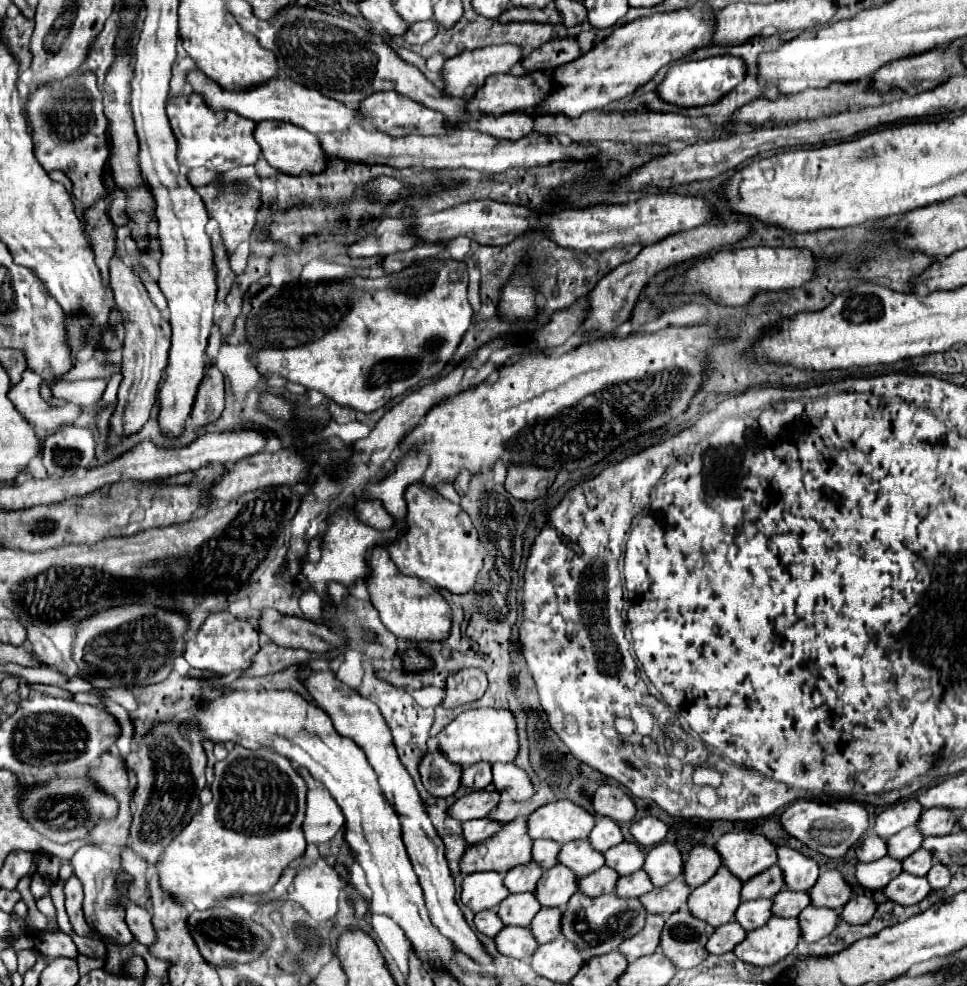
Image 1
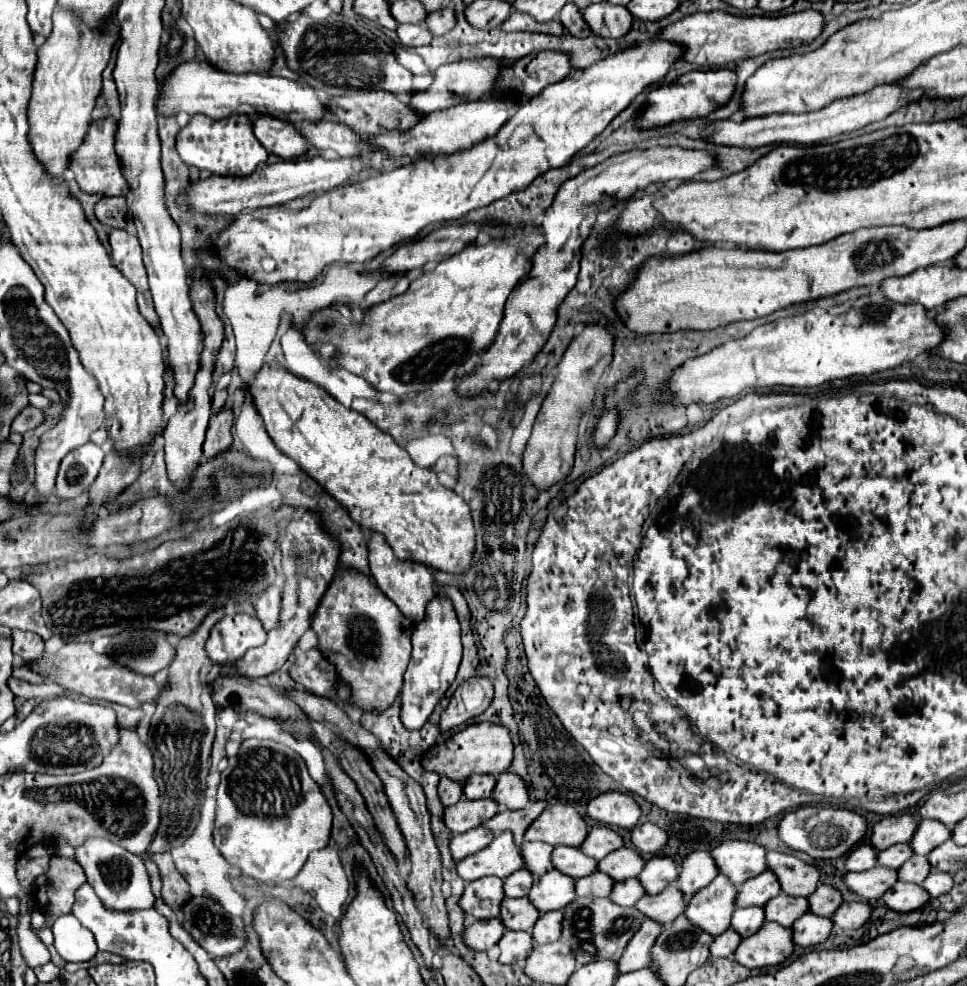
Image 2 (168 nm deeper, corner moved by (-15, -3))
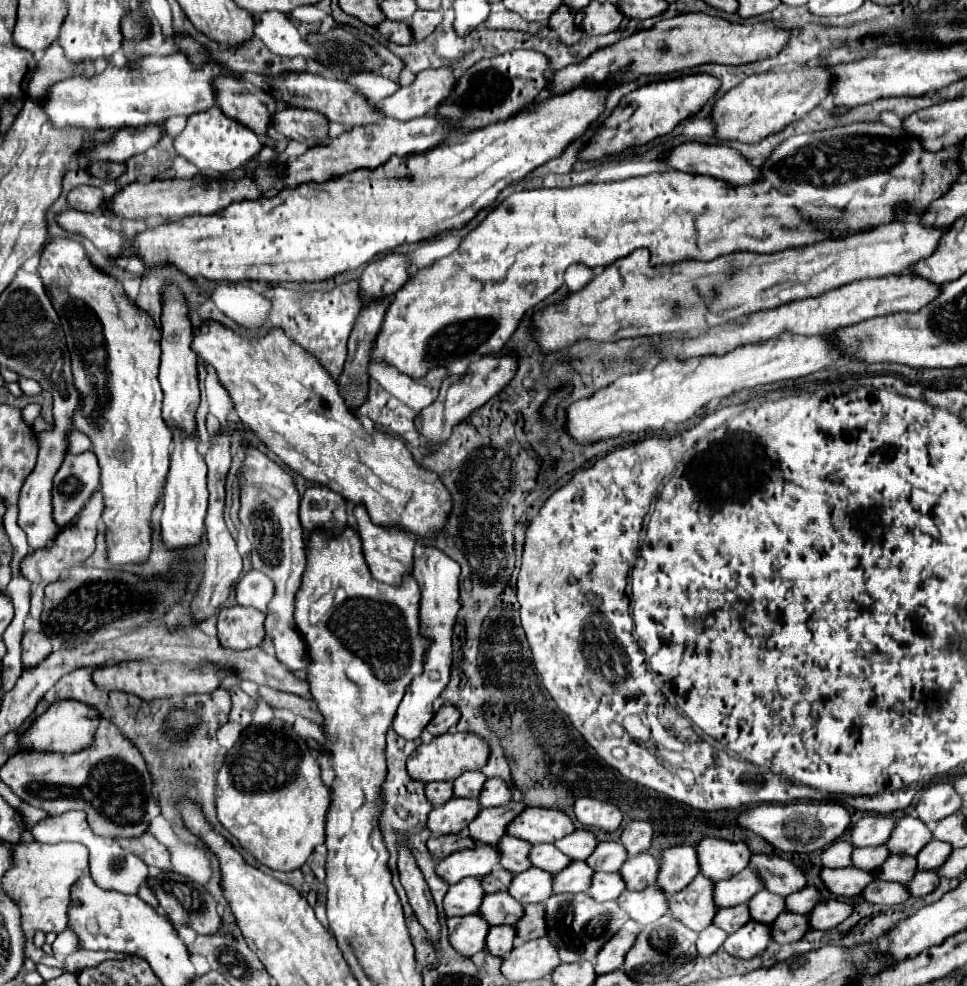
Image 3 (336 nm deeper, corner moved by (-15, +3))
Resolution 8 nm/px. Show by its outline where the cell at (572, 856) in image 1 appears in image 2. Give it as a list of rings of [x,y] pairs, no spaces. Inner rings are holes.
[[[557,846],[551,854],[551,862],[553,862],[555,870],[559,870],[571,878],[587,876],[587,872],[597,870],[595,860],[591,860],[589,856],[583,856],[583,852],[579,852],[579,848],[571,848],[571,846]]]

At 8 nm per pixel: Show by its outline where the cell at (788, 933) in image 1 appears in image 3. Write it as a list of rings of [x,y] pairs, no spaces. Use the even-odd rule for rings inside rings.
[[[751,920],[751,922],[747,922],[747,926],[739,928],[735,934],[731,934],[725,940],[723,950],[737,958],[755,958],[761,952],[765,952],[765,948],[771,942],[773,942],[771,924]]]

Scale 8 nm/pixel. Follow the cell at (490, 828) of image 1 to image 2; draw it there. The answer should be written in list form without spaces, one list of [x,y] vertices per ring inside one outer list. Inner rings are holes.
[[[479,826],[479,828],[473,828],[471,832],[453,836],[451,842],[449,842],[449,850],[451,850],[453,860],[459,862],[459,860],[463,860],[465,856],[471,856],[471,854],[483,850],[485,846],[489,846],[491,840],[493,840],[493,834],[487,832],[487,828]]]

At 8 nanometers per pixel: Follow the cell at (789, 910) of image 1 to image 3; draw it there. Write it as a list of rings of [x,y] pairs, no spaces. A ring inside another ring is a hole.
[[[769,890],[757,892],[749,900],[749,908],[751,908],[751,918],[755,918],[759,922],[775,922],[775,918],[785,910],[783,896],[771,894]]]

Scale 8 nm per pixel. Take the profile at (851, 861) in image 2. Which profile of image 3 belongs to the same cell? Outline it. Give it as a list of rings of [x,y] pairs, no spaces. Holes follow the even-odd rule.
[[[839,840],[823,852],[821,860],[823,860],[823,866],[829,866],[829,868],[845,868],[845,866],[851,866],[851,854],[853,854],[851,842]]]

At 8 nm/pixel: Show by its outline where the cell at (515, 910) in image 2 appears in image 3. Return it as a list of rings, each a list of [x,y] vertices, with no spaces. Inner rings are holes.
[[[495,892],[495,894],[485,894],[479,912],[493,926],[515,924],[519,922],[519,914],[523,914],[523,906],[515,902],[515,898],[511,898],[509,892]]]

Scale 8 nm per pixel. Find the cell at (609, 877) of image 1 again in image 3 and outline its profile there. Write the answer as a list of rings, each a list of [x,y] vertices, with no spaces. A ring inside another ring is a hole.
[[[573,860],[565,870],[555,874],[555,880],[553,880],[555,894],[585,892],[587,886],[591,884],[591,874],[595,874],[595,870],[591,870],[591,866],[587,866],[587,862]]]

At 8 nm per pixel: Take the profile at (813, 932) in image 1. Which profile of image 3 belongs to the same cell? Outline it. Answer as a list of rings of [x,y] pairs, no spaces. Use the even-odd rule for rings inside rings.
[[[783,912],[773,922],[773,938],[779,944],[791,944],[791,942],[801,940],[809,928],[811,926],[807,926],[807,916],[805,914],[801,916],[801,914]]]

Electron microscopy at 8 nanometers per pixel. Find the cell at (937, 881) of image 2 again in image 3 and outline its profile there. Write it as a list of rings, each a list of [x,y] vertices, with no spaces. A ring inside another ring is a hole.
[[[925,870],[925,872],[917,872],[915,874],[915,878],[913,878],[913,882],[907,886],[909,888],[909,892],[911,892],[911,896],[925,896],[925,894],[929,894],[929,892],[933,892],[937,886],[939,886],[939,874],[937,872],[933,872],[933,870]]]

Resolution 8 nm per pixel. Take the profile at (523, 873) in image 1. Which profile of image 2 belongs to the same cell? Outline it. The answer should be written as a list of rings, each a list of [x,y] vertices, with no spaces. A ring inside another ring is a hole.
[[[521,868],[517,872],[513,872],[511,876],[505,878],[503,882],[503,892],[509,898],[521,898],[527,896],[527,888],[531,888],[531,880],[535,876],[531,876],[531,872],[527,872],[527,868]]]

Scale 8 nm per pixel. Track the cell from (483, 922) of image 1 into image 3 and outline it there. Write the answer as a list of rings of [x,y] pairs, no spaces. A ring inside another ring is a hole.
[[[479,914],[449,918],[447,928],[449,928],[449,942],[459,954],[473,956],[485,948],[483,938],[487,938],[487,922],[483,922]]]

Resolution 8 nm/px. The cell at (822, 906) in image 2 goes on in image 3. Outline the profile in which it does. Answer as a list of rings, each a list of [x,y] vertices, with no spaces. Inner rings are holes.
[[[805,886],[803,890],[791,894],[785,898],[787,900],[787,910],[797,912],[797,914],[809,914],[821,900],[821,892],[817,886]]]

